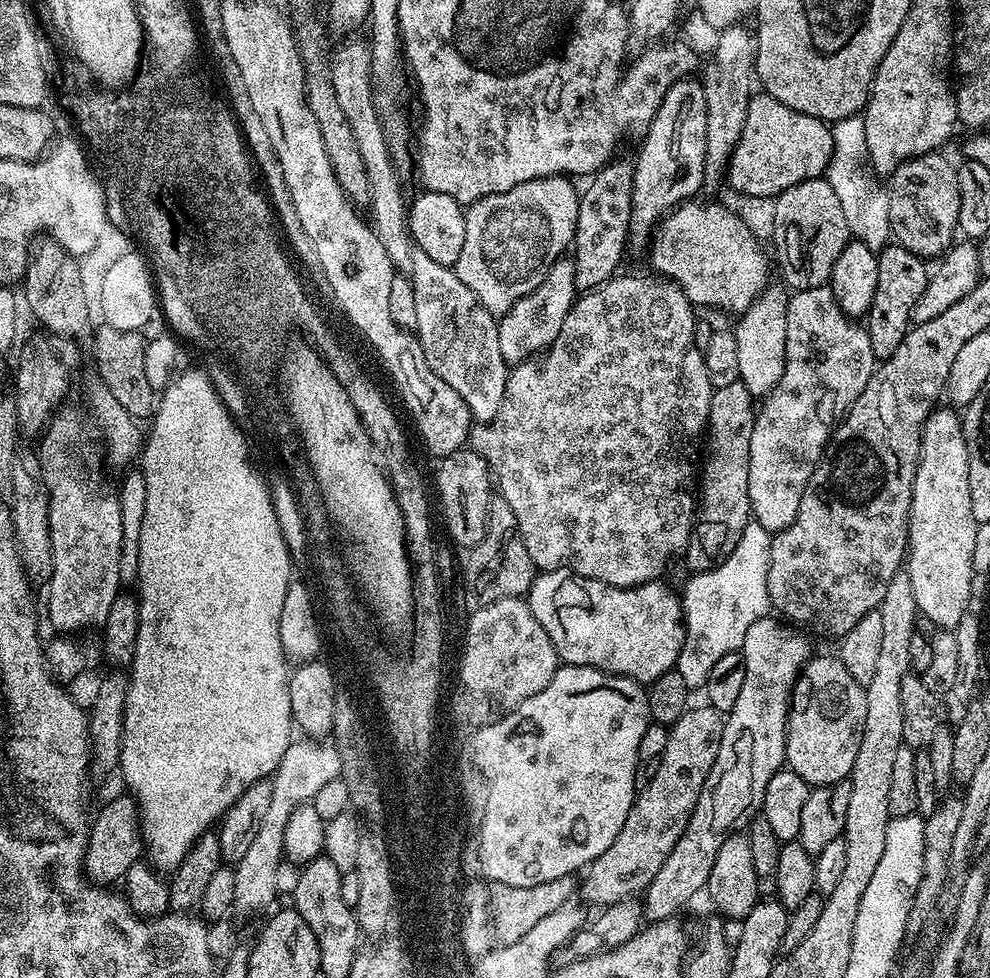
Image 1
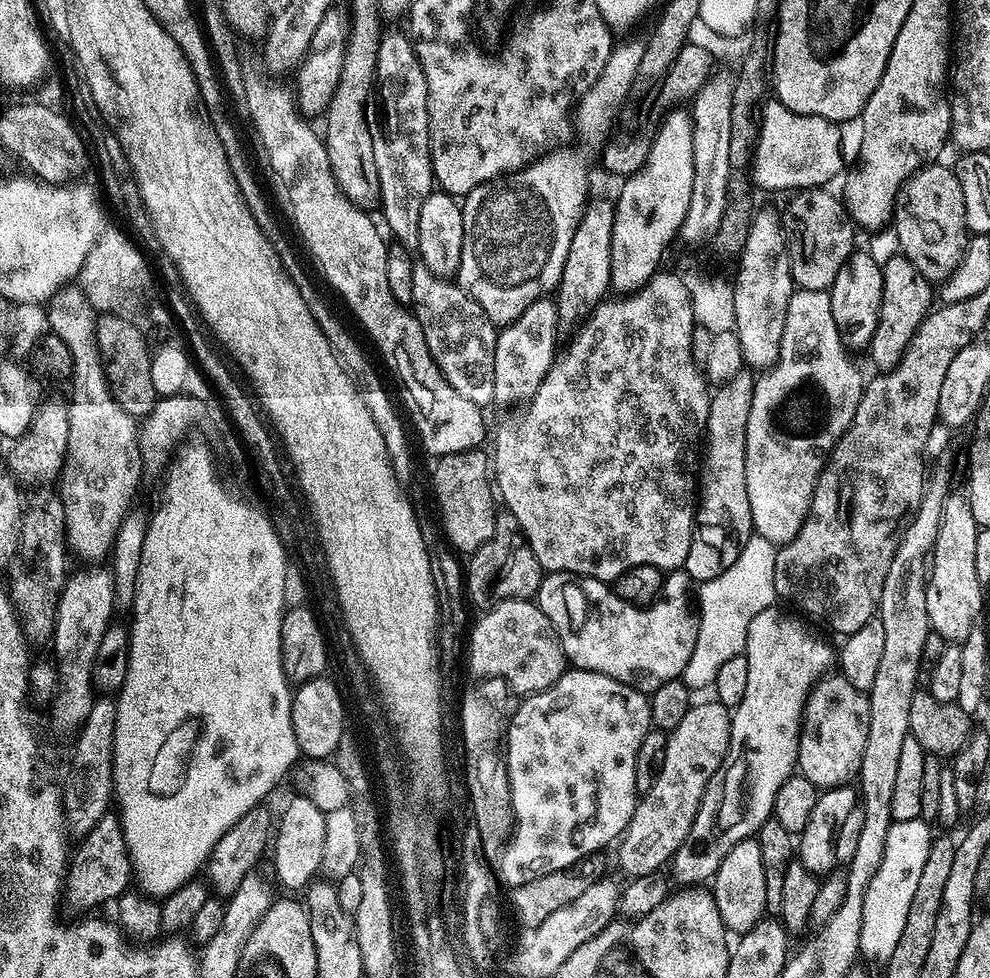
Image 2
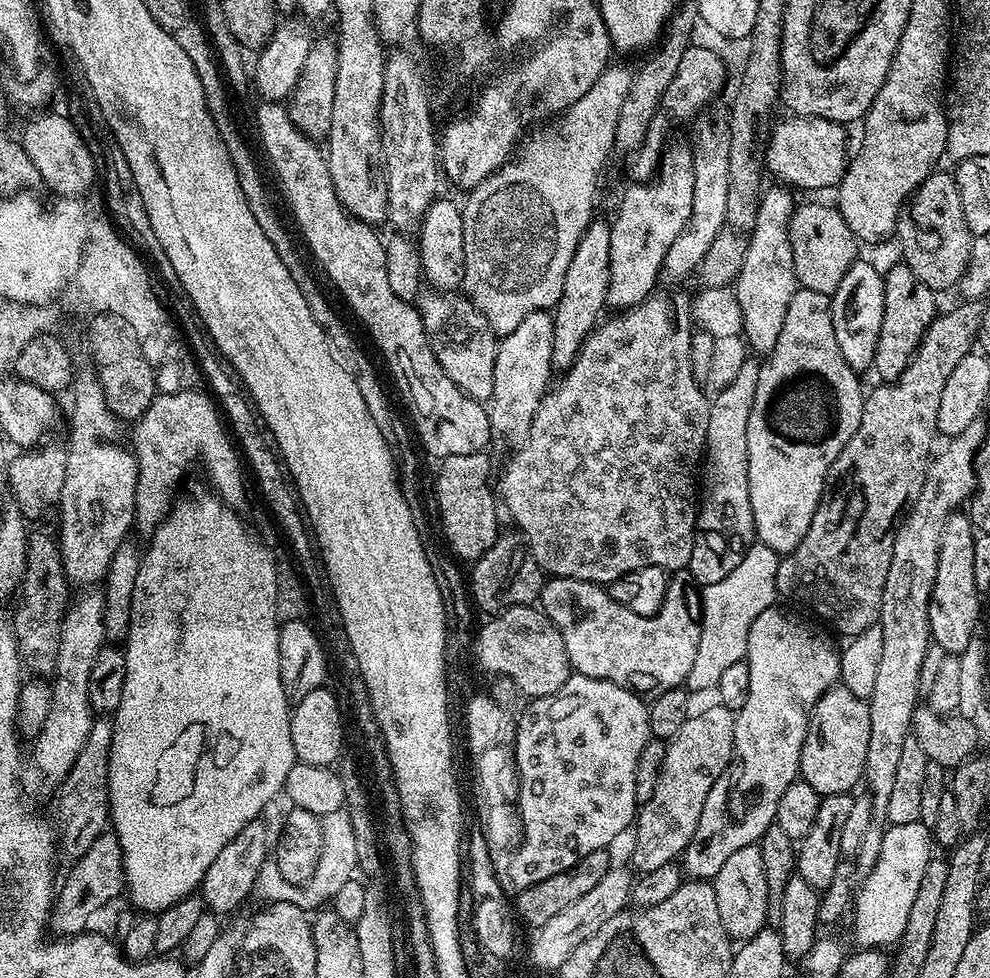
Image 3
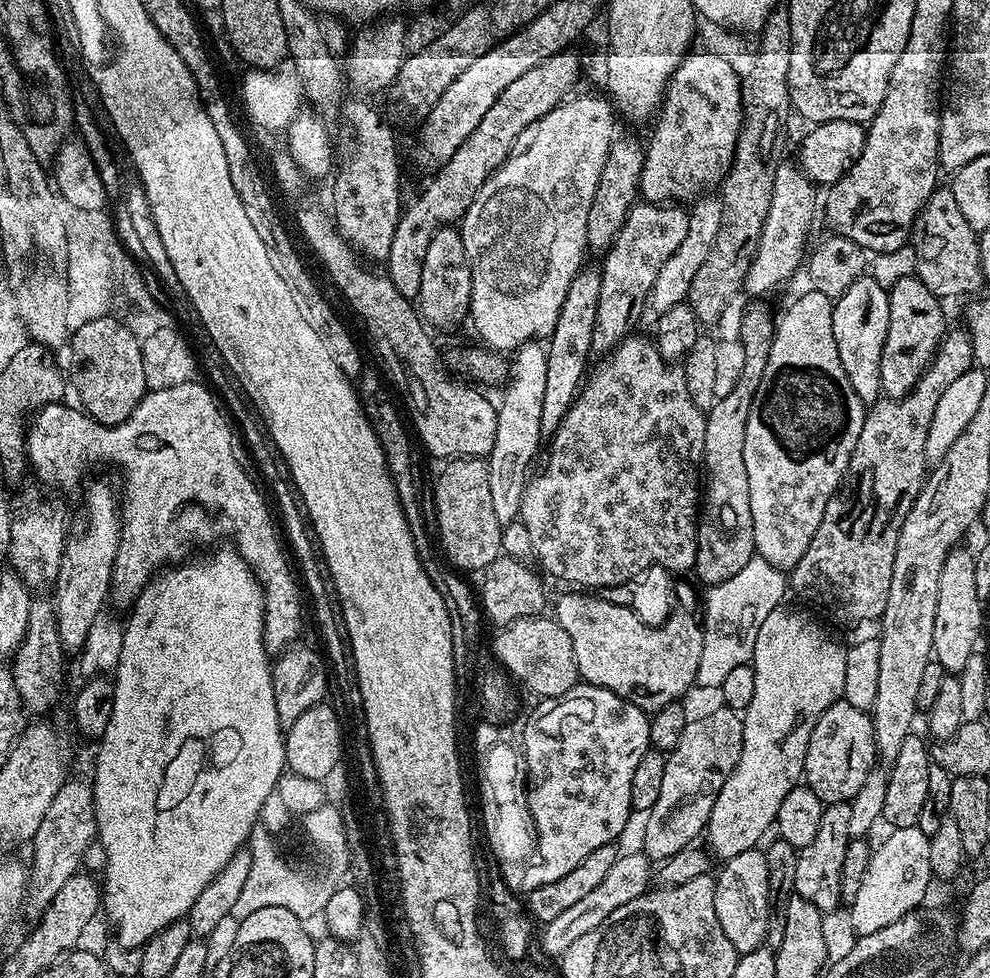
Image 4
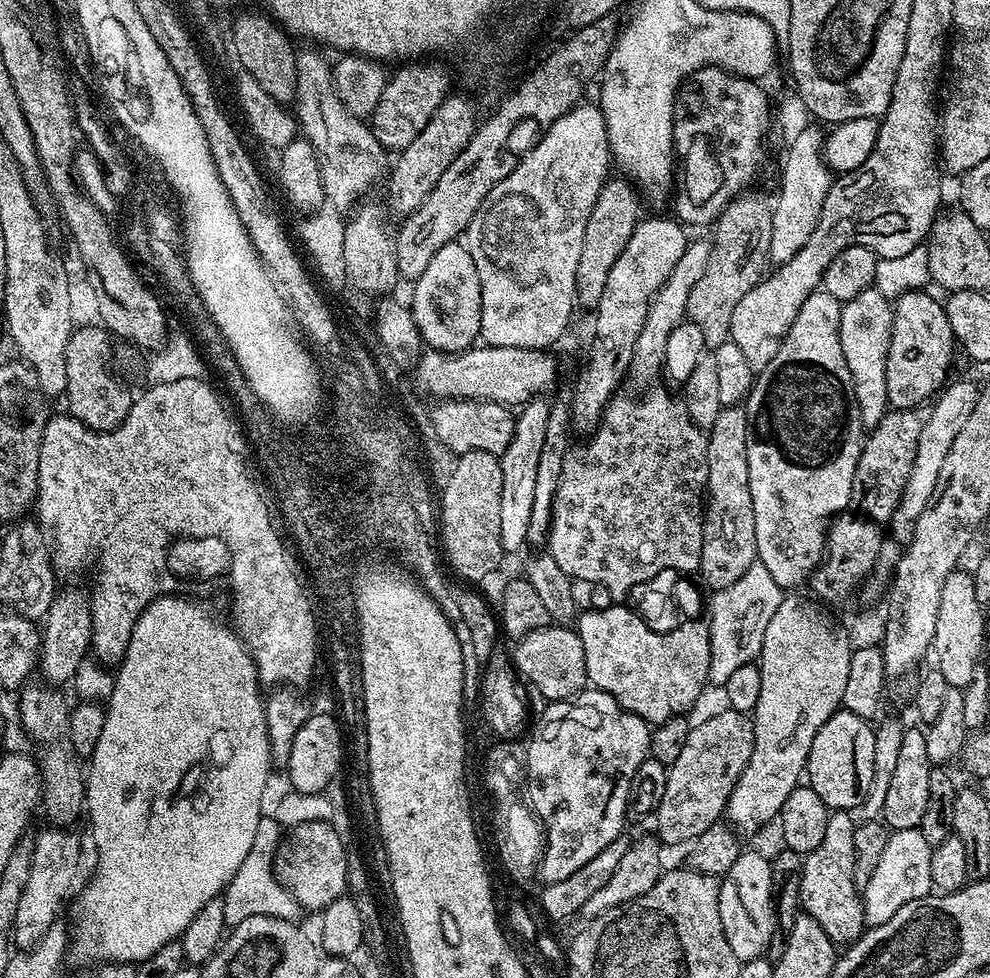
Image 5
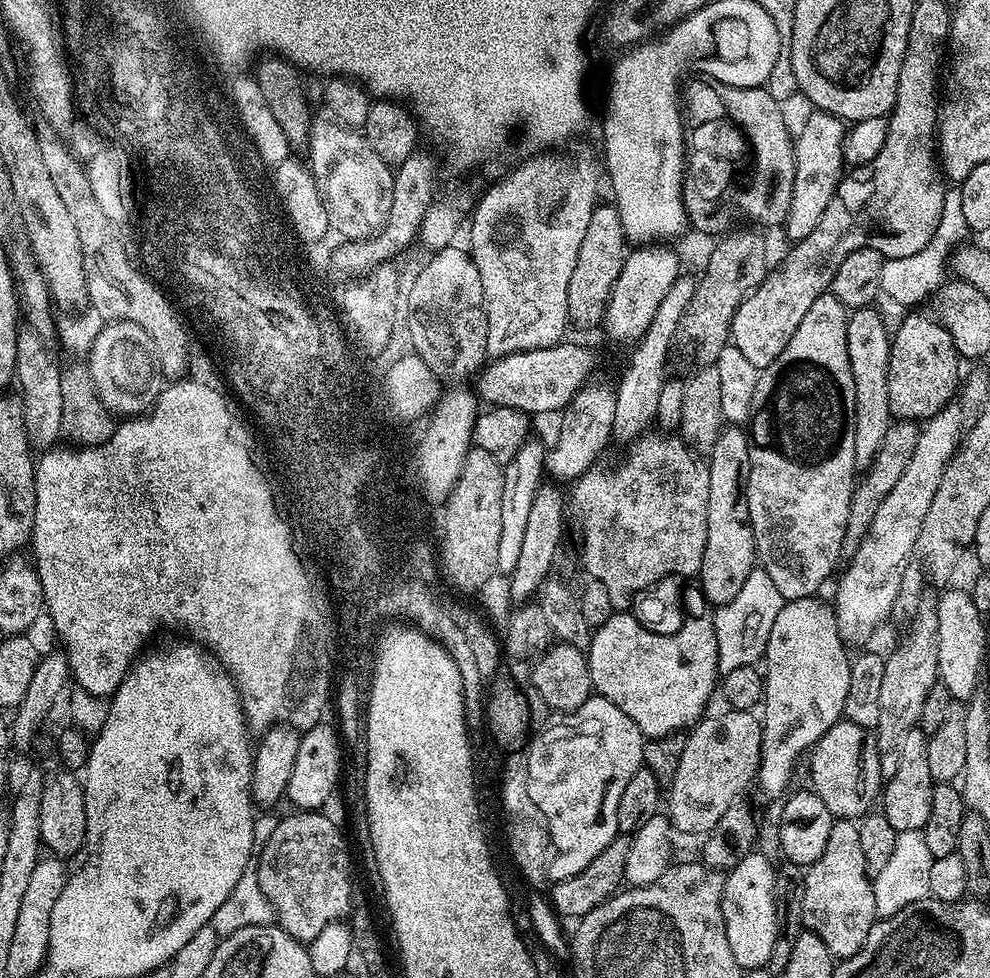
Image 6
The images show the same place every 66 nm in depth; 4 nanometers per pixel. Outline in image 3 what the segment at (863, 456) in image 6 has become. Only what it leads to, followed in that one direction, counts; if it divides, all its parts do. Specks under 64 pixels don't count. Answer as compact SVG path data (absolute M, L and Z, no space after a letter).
M858 258L850 266L850 270L846 270L842 282L838 282L838 290L832 293L830 299L834 338L838 338L838 350L842 350L842 358L846 358L846 366L850 366L850 370L864 374L864 371L872 368L878 334L882 330L883 275L874 270L868 258Z

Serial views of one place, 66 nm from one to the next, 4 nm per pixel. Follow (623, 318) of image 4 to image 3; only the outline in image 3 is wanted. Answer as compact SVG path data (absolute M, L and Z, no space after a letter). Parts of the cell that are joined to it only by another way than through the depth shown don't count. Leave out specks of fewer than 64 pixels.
M676 144L660 159L658 175L647 182L633 183L624 192L616 217L610 220L610 282L607 307L612 310L633 308L657 291L666 250L682 234L694 206L693 149Z

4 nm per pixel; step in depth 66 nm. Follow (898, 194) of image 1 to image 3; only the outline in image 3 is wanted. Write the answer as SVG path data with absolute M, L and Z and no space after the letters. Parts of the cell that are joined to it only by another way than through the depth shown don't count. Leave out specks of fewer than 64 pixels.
M951 171L932 172L916 187L900 212L895 235L904 251L903 263L914 270L914 274L918 274L918 278L922 278L933 292L943 294L947 288L955 289L959 285L970 262L973 234L966 226L962 198Z

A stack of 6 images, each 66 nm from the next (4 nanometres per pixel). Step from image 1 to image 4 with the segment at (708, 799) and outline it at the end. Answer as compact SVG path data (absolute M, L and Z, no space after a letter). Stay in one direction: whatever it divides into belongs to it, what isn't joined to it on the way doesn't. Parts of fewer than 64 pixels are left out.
M782 602L766 614L766 622L762 622L762 630L758 630L758 642L754 642L750 661L754 670L754 698L750 698L750 706L742 713L742 754L738 754L738 766L734 766L730 778L726 778L722 790L718 790L706 829L707 847L717 861L729 860L734 858L734 854L742 854L742 850L757 847L768 828L770 832L775 825L778 806L782 806L786 794L801 783L806 746L810 746L810 734L814 734L818 718L822 718L824 711L844 695L847 653L848 648L832 637L831 630L822 621L815 620L800 608L791 608L788 602Z

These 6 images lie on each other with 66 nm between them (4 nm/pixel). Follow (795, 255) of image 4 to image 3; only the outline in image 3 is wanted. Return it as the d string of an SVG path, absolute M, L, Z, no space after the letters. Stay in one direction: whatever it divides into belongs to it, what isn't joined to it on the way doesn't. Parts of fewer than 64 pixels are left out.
M775 186L760 197L758 214L752 237L746 250L746 262L734 281L734 291L741 307L743 337L753 353L767 354L774 350L778 334L782 334L782 322L786 322L786 310L790 310L790 298L797 290L794 254L788 233L788 223L794 211L793 193L787 187Z

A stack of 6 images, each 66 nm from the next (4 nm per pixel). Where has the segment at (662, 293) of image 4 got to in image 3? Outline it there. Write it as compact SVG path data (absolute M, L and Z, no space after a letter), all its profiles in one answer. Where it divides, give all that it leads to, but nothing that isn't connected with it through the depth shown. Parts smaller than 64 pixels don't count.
M708 128L702 129L700 137L697 138L696 144L694 143L692 165L694 166L694 206L690 210L690 218L686 222L682 234L678 234L678 238L674 238L674 246L670 246L670 250L666 250L666 258L662 262L660 271L660 280L663 283L676 284L679 280L686 279L691 272L693 275L699 269L706 250L710 250L710 246L714 246L714 238L718 238L718 234L724 229L728 171L730 170L730 134L727 130L711 132Z

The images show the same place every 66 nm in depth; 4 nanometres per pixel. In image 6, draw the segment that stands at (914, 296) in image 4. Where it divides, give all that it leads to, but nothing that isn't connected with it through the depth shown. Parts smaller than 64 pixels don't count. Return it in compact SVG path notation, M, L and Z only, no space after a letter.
M920 310L909 311L909 316L891 333L888 385L893 417L923 422L957 399L962 383L962 360L952 335L940 325L935 315L916 311Z

